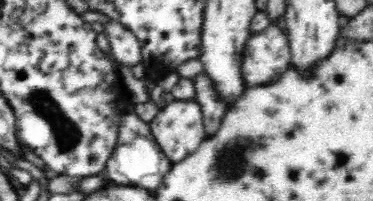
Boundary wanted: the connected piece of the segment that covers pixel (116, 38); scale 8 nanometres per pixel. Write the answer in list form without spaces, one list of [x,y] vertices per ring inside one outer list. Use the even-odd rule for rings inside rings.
[[[109,21],[104,26],[104,32],[115,60],[128,68],[142,63],[143,55],[139,39],[130,30],[126,30],[118,22]]]

